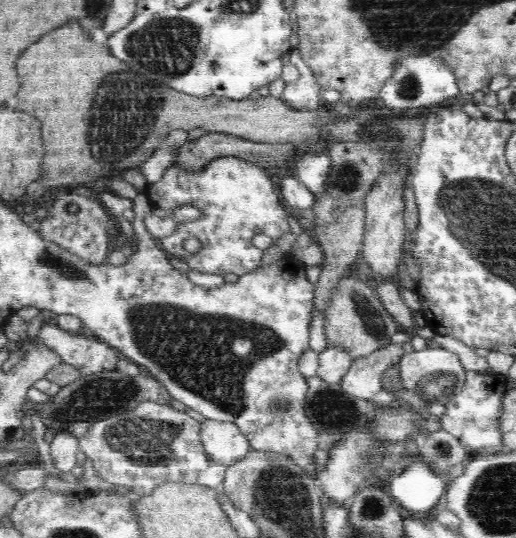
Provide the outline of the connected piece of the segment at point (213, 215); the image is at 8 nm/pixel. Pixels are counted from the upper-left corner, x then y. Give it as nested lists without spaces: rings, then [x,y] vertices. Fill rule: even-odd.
[[[233,156],[219,157],[211,160],[205,168],[199,171],[185,171],[174,164],[166,171],[166,174],[157,183],[147,184],[145,196],[153,209],[167,211],[169,214],[175,209],[184,205],[191,205],[199,209],[203,216],[191,223],[179,223],[175,231],[167,237],[157,240],[161,249],[169,256],[175,256],[186,262],[190,269],[203,273],[225,273],[241,275],[251,272],[260,266],[263,250],[254,246],[253,238],[257,234],[264,234],[271,237],[273,243],[283,238],[283,235],[290,232],[287,220],[287,208],[279,201],[279,194],[275,192],[275,186],[267,172],[251,162]],[[189,238],[196,238],[202,244],[202,250],[198,253],[187,253],[183,249],[183,243]]]

